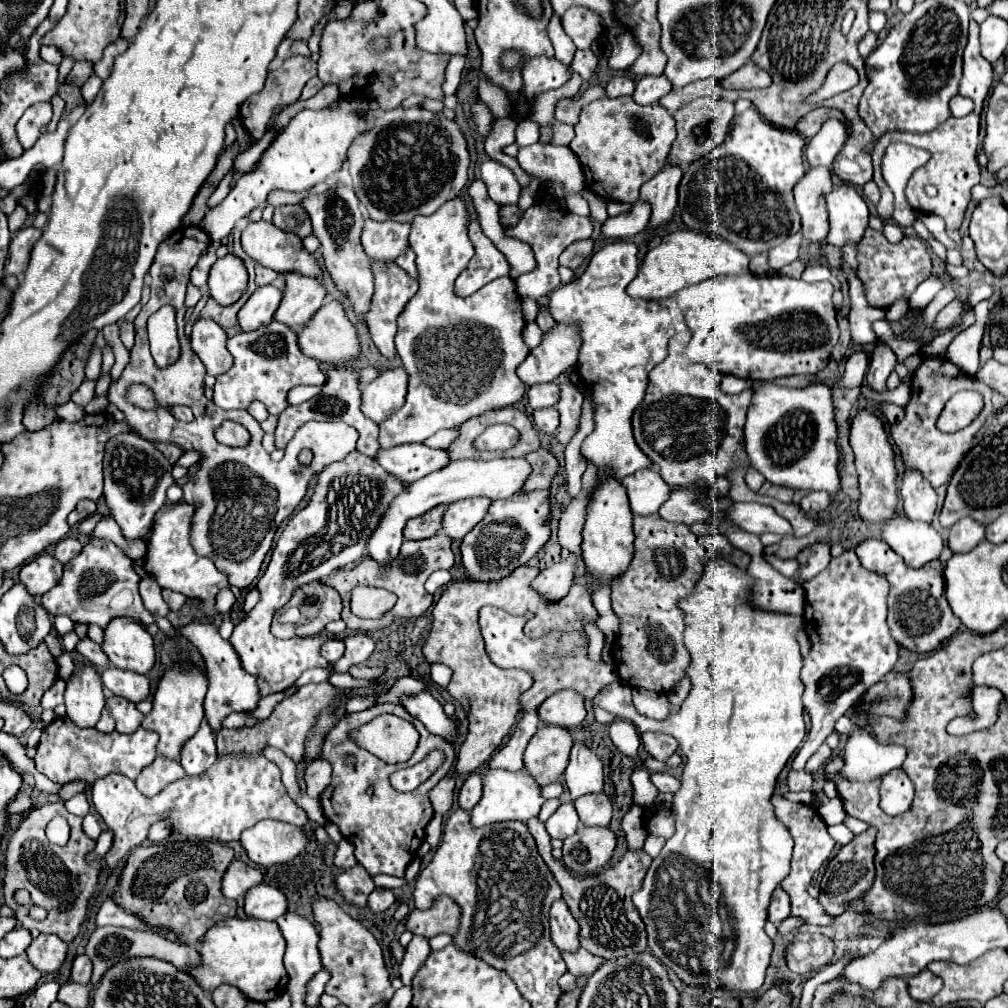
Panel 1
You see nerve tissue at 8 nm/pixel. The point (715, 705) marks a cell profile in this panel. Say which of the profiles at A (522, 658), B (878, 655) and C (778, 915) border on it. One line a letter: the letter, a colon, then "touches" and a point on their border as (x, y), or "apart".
A: touches (603, 687)
B: touches (802, 705)
C: touches (769, 902)

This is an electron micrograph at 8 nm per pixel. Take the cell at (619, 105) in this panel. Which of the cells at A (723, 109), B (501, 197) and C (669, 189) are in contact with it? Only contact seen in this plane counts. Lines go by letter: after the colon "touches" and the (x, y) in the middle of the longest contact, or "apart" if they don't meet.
A: touches (674, 138)
B: apart
C: touches (650, 179)

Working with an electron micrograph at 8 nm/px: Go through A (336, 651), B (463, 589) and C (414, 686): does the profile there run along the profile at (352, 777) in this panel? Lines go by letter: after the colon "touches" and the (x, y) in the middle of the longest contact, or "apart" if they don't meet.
A: apart
B: touches (438, 781)
C: touches (389, 702)

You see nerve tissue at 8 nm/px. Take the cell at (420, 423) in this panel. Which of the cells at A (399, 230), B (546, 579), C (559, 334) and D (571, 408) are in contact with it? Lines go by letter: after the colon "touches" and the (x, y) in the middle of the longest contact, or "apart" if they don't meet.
A: touches (409, 235)
B: apart
C: touches (519, 366)
D: apart

